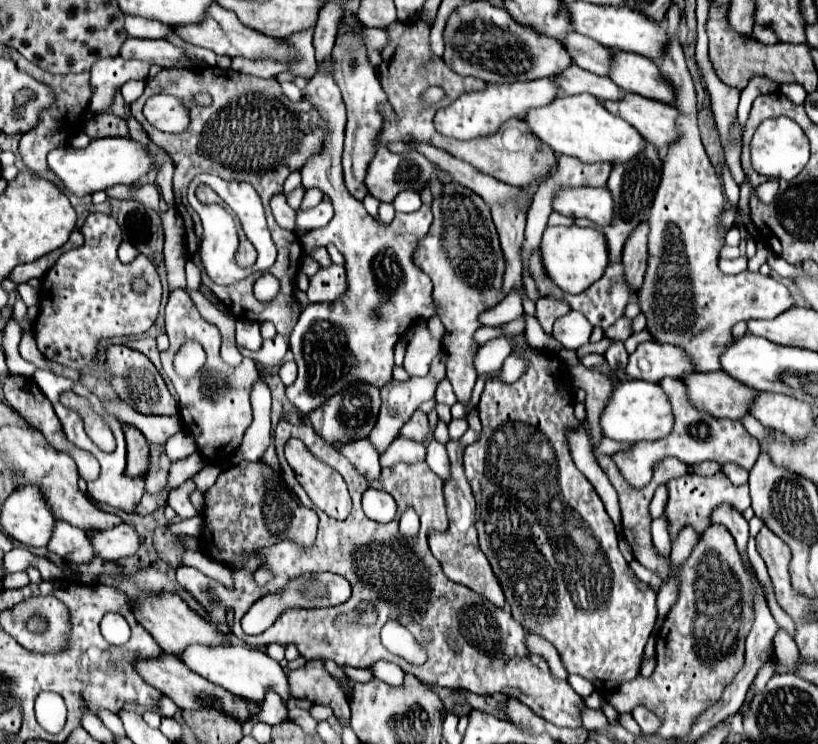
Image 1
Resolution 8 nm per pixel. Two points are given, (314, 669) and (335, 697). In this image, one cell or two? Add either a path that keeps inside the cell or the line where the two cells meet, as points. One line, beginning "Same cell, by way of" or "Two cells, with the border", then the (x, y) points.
Same cell, by way of (327, 682)

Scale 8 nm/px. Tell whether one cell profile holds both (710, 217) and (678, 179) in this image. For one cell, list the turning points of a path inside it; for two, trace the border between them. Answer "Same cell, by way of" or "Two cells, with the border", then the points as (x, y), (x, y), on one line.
Same cell, by way of (700, 197)

